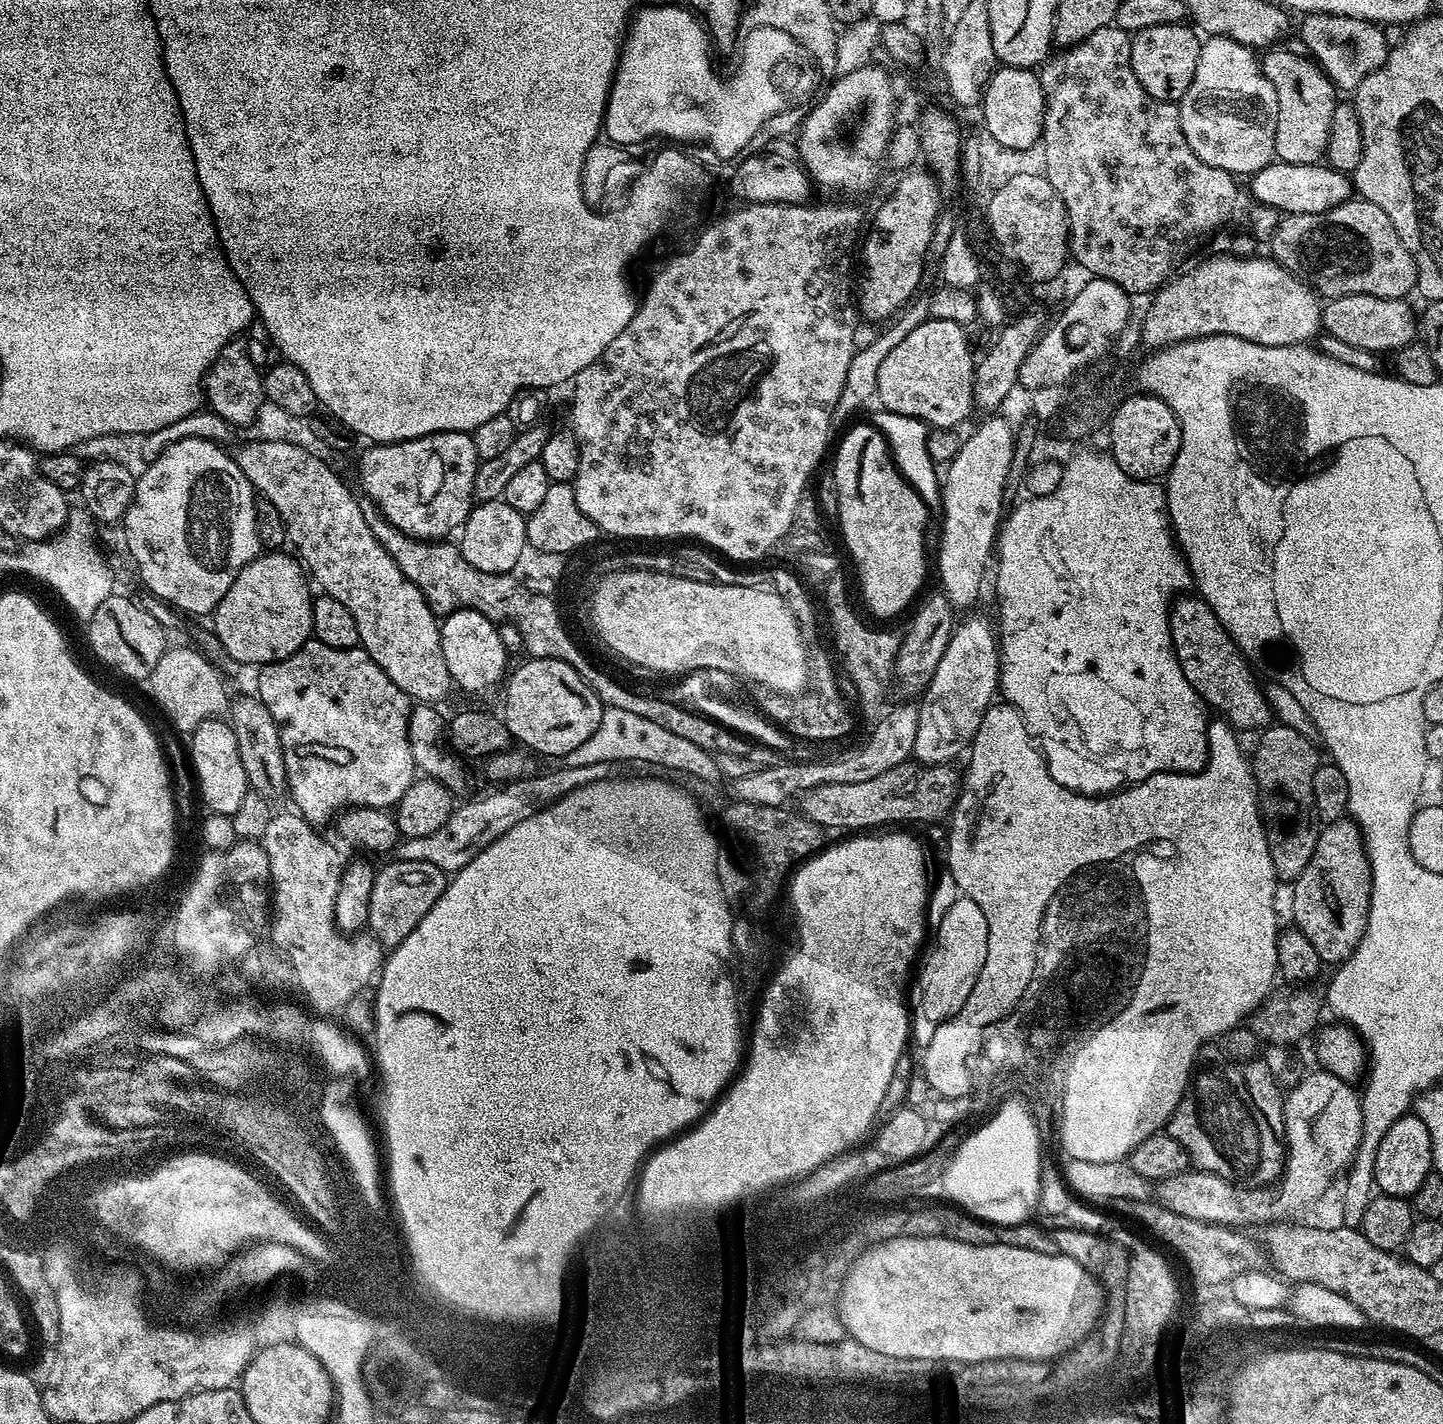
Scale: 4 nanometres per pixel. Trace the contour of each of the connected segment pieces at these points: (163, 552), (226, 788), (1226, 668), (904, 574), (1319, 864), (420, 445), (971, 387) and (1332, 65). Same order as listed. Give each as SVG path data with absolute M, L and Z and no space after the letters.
M186 438L171 444L158 459L147 465L144 473L139 473L132 505L122 521L128 552L147 591L157 600L192 616L215 613L234 578L262 552L254 530L256 496L252 483L244 477L235 459L220 448L223 447L217 441L202 438Z
M224 718L207 720L190 733L190 740L192 740L192 768L196 771L196 784L200 787L200 796L204 799L205 809L209 813L217 812L232 817L238 810L242 798L246 798L246 794L250 791L246 770L242 770L242 758L238 754L238 738L234 738L232 725Z
M1191 594L1181 595L1173 600L1172 610L1168 613L1170 618L1170 638L1174 646L1174 654L1178 658L1178 666L1182 666L1182 674L1194 686L1198 695L1203 697L1205 703L1211 708L1220 711L1223 717L1228 720L1232 726L1238 730L1260 730L1267 727L1272 720L1269 702L1263 694L1261 681L1256 681L1256 676L1252 673L1253 665L1249 663L1240 647L1233 642L1232 636L1218 622L1214 610L1206 601L1200 599L1199 595Z
M871 423L856 424L841 438L832 472L836 475L836 500L840 503L840 532L856 563L864 600L874 615L896 616L912 599L917 599L916 591L924 584L924 532L930 519L930 509L901 476L883 433Z
M1341 818L1332 824L1324 824L1320 829L1316 836L1314 854L1310 862L1306 862L1306 870L1302 870L1300 877L1291 885L1292 916L1296 919L1295 927L1314 946L1321 962L1339 966L1352 957L1362 942L1368 911L1372 905L1372 867L1368 861L1368 851L1364 848L1364 838L1355 820Z
M435 432L429 436L422 438L414 438L413 440L399 440L393 444L377 444L373 443L360 456L360 484L364 487L364 492L369 496L371 503L380 509L380 515L388 520L399 532L405 532L407 536L412 536L416 540L434 540L439 541L447 532L455 533L457 529L464 523L464 519L468 517L469 512L474 507L474 480L475 472L478 465L478 457L476 455L476 447L472 441L471 435L466 432Z
M928 319L911 331L878 369L875 399L880 400L879 407L923 420L932 428L959 429L975 405L978 360L972 357L968 330L957 321Z
M1309 12L1300 24L1300 40L1305 44L1307 55L1315 60L1341 93L1355 93L1356 88L1388 57L1388 47L1381 25L1368 20L1346 18L1338 14Z

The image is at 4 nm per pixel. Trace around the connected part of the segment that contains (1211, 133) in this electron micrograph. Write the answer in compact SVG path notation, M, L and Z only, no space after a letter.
M1209 35L1201 43L1194 78L1178 107L1182 134L1202 162L1233 174L1251 174L1273 163L1278 94L1274 94L1261 57L1252 48L1230 37Z

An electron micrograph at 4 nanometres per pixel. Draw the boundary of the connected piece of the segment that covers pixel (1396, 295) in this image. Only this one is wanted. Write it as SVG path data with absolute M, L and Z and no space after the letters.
M1349 198L1322 214L1285 215L1274 230L1270 247L1271 259L1276 260L1304 283L1311 285L1324 298L1370 294L1374 298L1402 300L1409 295L1408 291L1416 288L1416 263L1410 250L1402 246L1402 238L1398 238L1394 222L1390 222L1390 218L1386 218L1382 209L1374 206L1374 202L1369 200Z

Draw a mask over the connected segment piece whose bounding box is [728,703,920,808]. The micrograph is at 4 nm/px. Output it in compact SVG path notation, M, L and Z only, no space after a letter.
M915 703L904 704L901 708L894 709L888 717L885 715L875 725L877 728L872 732L872 740L866 741L857 752L852 752L841 760L816 760L813 764L776 764L773 768L760 768L757 772L748 772L729 786L729 797L732 800L754 802L758 806L778 808L787 805L789 803L787 800L791 796L799 797L818 786L842 782L866 782L866 778L878 778L878 774L886 774L886 770L905 763L912 756L919 713L919 707Z

